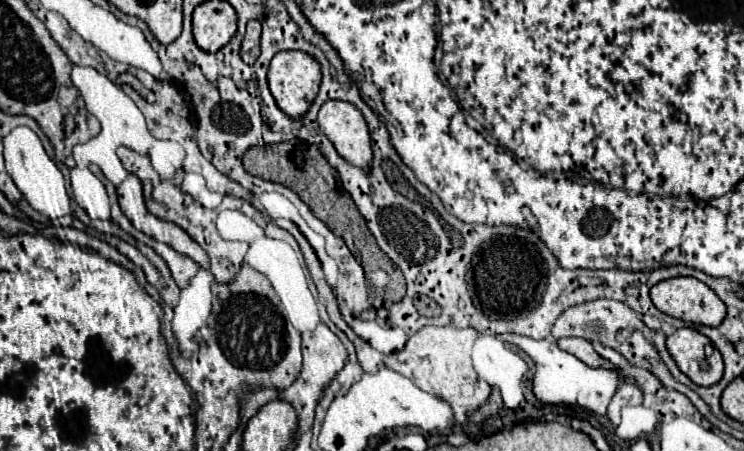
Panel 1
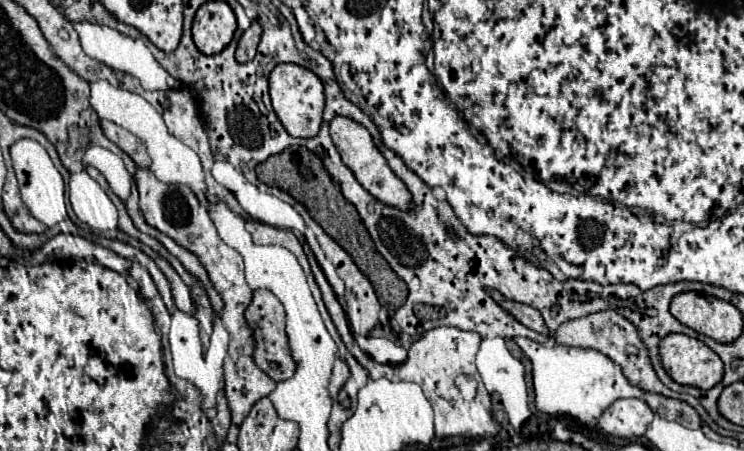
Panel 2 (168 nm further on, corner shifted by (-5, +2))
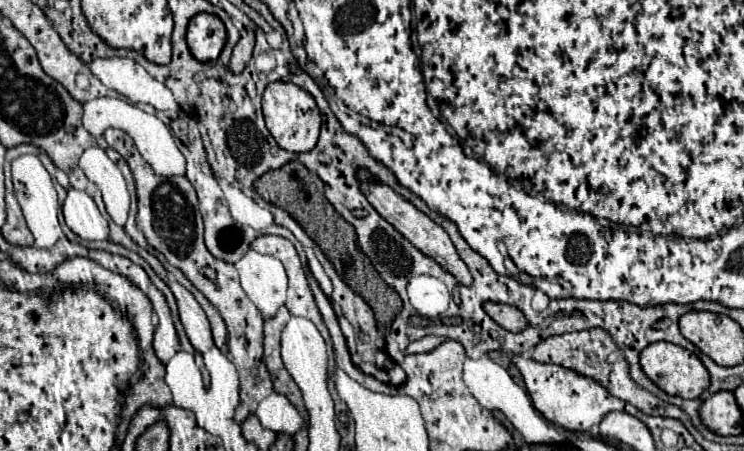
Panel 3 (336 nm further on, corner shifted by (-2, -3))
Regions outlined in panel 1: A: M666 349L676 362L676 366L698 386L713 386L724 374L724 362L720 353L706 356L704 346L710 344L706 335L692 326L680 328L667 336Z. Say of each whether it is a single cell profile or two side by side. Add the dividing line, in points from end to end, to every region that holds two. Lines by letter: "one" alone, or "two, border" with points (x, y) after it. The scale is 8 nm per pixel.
A: one

